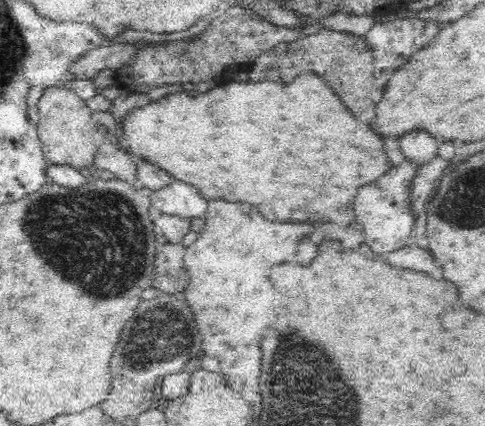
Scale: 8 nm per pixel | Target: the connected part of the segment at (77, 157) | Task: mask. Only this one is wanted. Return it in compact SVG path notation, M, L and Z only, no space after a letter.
M50 87L44 91L37 108L39 109L37 133L47 162L51 165L70 166L79 171L93 169L99 146L96 146L94 139L96 123L86 102L68 89Z

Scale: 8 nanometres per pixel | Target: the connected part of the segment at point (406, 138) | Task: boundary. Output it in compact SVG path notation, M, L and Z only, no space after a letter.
M412 128L406 134L402 134L398 140L392 140L392 144L400 148L407 158L416 162L426 162L436 154L438 136L432 134L427 128Z

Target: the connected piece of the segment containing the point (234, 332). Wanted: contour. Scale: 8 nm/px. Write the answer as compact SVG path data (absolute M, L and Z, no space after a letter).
M212 199L206 202L204 230L199 232L198 240L185 247L185 265L190 274L190 282L184 286L182 296L190 310L194 312L196 329L202 334L202 352L206 356L222 358L228 350L240 344L254 344L262 338L270 320L276 316L278 300L272 282L268 280L266 270L272 264L286 262L294 254L294 244L310 232L310 224L284 224L268 222L258 212L246 214L246 204L242 202L224 202Z

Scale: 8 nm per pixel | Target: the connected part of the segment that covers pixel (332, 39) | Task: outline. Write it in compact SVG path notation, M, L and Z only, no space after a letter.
M321 29L314 35L303 35L299 41L288 43L286 58L280 62L282 66L282 80L292 82L301 73L315 73L322 77L330 88L342 98L342 102L352 110L352 114L360 114L372 102L372 92L376 90L375 70L376 60L372 52L366 47L362 36L348 32Z

